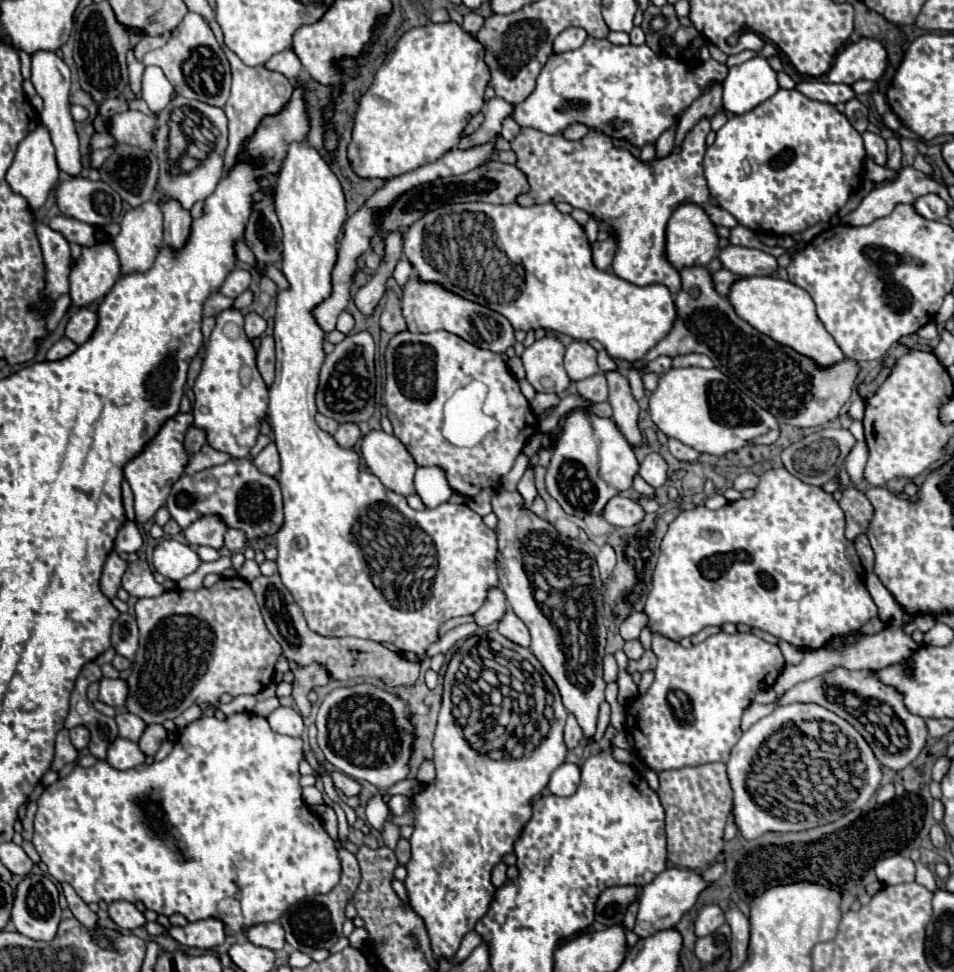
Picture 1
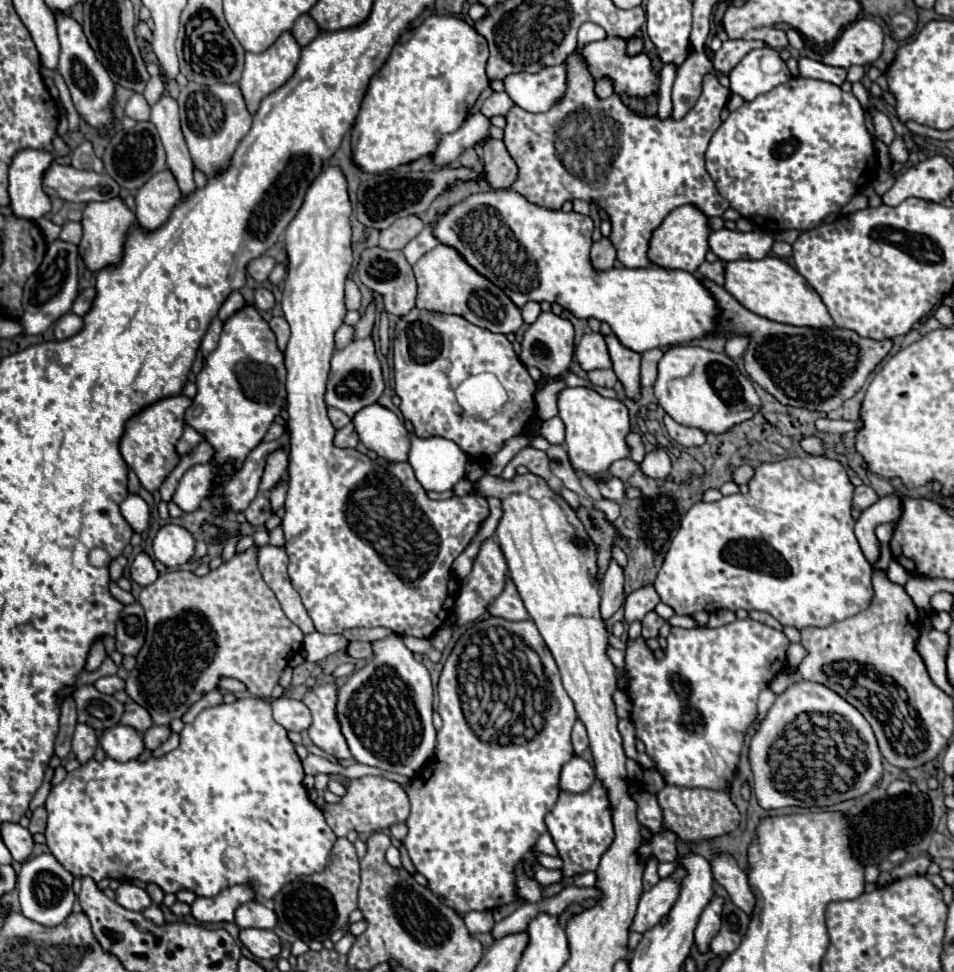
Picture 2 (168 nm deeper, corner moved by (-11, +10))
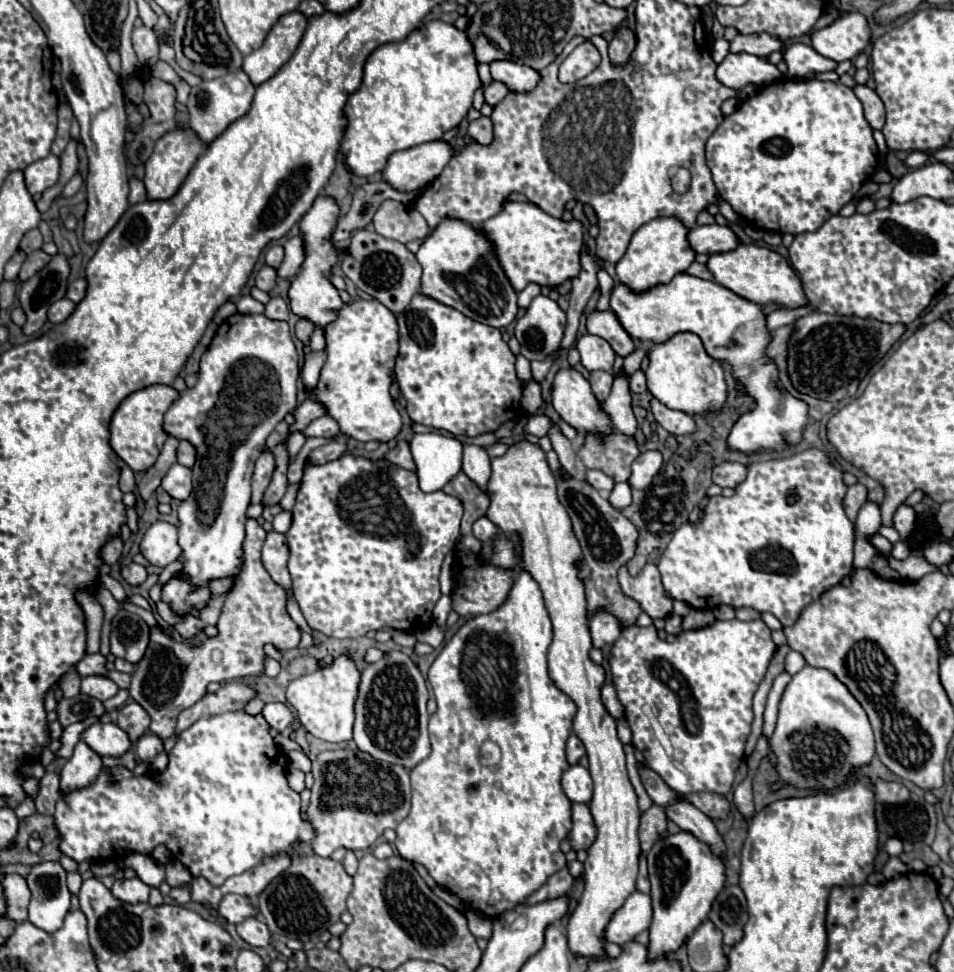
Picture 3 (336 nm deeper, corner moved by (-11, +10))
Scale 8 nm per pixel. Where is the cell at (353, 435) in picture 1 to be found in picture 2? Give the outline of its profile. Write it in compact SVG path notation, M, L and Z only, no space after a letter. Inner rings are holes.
M353 423L345 425L345 427L339 429L337 435L335 435L335 445L337 445L337 447L357 447L357 443L359 443L359 435L355 433Z

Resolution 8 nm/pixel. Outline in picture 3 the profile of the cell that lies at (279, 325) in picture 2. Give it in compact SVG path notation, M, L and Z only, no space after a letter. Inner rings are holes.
M273 297L267 305L265 305L265 315L269 319L281 319L287 321L289 319L289 303L283 297Z

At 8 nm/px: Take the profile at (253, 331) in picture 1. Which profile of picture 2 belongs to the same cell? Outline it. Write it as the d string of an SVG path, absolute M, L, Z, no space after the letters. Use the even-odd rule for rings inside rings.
M257 289L255 291L255 307L259 311L271 311L275 307L275 299L273 299L273 293L269 289Z

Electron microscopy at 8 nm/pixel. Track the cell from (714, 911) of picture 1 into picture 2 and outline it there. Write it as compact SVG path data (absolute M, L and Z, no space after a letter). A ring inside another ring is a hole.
M713 897L711 903L705 907L705 911L701 913L699 925L695 929L695 943L699 947L701 953L709 951L709 941L717 935L719 927L721 927L721 911L723 911L723 899L721 897Z

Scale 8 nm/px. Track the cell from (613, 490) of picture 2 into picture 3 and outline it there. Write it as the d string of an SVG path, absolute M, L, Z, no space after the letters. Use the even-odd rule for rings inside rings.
M587 469L587 483L593 485L595 489L607 489L607 491L611 491L615 485L611 477L607 477L603 471L595 471L595 469Z

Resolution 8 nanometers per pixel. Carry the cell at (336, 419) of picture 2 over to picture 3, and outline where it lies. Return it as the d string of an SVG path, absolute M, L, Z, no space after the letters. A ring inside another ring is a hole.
M329 415L317 417L305 429L305 437L335 437L335 435L339 435L339 425Z

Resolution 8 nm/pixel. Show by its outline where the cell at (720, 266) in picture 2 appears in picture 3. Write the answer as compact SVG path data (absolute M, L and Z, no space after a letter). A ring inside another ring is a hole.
M693 261L685 273L695 275L695 277L699 277L699 279L709 279L709 281L713 279L713 275L709 273L709 269L707 269L703 263L697 263L697 261Z

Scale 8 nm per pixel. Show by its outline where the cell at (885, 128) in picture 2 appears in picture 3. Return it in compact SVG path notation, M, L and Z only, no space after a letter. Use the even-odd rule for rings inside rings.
M855 85L853 93L863 103L865 119L869 121L869 125L873 129L883 129L883 125L885 125L885 107L883 107L883 101L879 99L879 95L873 89L869 89L867 85Z

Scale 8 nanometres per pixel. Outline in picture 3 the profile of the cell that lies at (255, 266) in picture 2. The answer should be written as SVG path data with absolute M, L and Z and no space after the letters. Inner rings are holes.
M271 245L269 251L267 251L267 255L265 255L265 263L277 269L277 267L281 265L281 261L283 261L283 253L285 253L285 251L283 251L281 245Z

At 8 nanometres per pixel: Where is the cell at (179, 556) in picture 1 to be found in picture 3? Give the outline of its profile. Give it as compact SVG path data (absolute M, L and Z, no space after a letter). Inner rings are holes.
M155 521L141 539L141 555L155 567L167 567L179 559L181 549L177 543L177 527L165 521Z

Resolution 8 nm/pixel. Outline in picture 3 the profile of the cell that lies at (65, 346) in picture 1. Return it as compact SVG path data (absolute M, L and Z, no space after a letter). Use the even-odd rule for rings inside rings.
M63 297L51 305L51 309L47 311L47 317L53 325L57 325L57 323L63 323L73 313L73 309L75 309L75 303L71 299Z

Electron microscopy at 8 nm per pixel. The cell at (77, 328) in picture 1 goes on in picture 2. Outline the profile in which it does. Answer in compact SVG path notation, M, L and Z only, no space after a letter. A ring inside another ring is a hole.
M89 287L89 289L85 289L85 291L75 299L75 303L73 303L73 309L71 309L71 311L73 311L75 315L83 317L83 315L91 309L93 299L95 299L95 289L93 289L93 287Z

